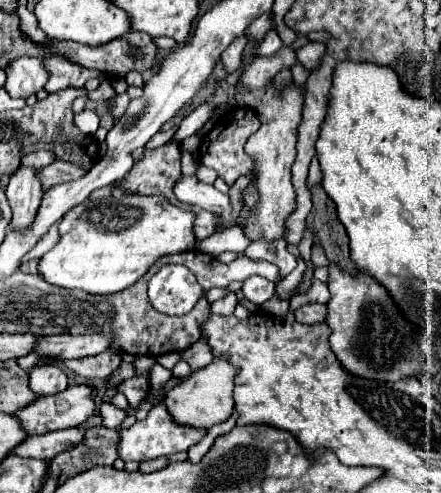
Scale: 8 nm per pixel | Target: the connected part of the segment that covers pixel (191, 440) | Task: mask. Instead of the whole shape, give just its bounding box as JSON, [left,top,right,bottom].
[119,402,207,462]

